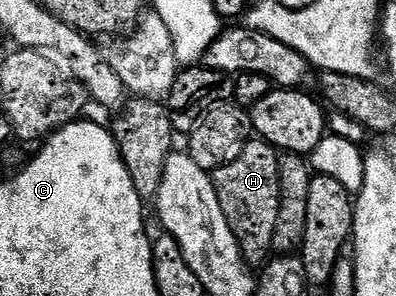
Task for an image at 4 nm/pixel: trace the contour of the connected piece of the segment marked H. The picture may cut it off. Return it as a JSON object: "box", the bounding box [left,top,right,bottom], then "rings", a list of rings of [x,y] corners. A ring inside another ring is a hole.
{"box":[212,138,280,266],"rings":[[[252,138],[236,162],[220,166],[212,174],[214,189],[220,198],[220,210],[224,210],[224,218],[228,218],[228,226],[232,226],[242,256],[250,266],[265,265],[274,252],[276,218],[280,218],[279,155],[279,149],[265,140]]]}

